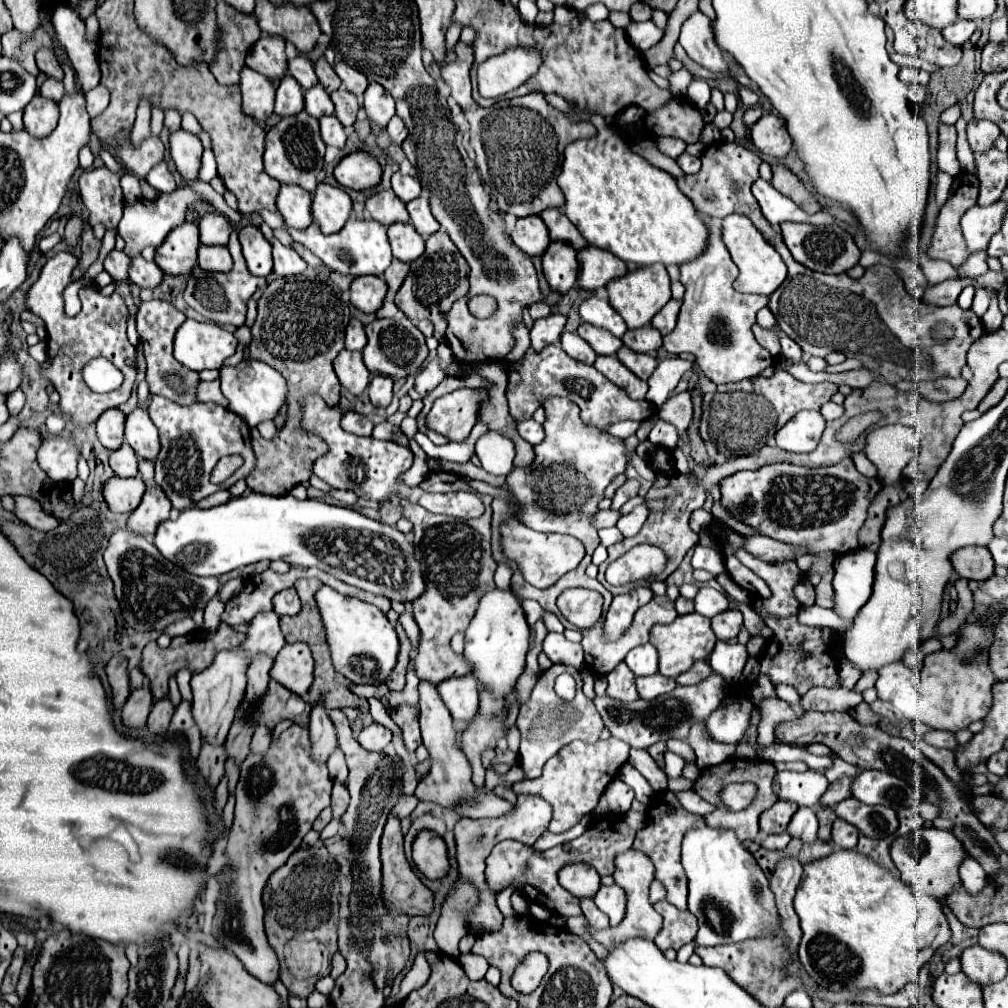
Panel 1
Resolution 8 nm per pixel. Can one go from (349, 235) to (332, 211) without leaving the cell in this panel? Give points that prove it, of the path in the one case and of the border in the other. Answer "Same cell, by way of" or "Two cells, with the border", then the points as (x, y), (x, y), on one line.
Two cells, with the border (314, 220), (317, 221), (323, 233), (331, 234), (339, 232), (345, 226), (345, 223), (347, 223), (347, 221), (352, 216)

